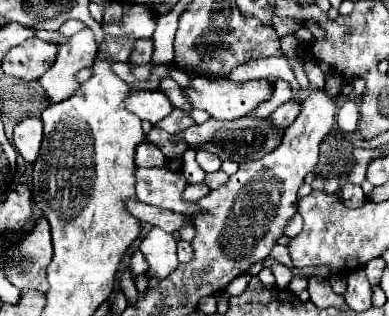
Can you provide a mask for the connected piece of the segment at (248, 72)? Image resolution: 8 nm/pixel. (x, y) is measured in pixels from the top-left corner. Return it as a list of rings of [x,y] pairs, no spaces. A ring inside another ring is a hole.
[[[281,57],[259,59],[259,61],[249,61],[245,65],[239,65],[237,69],[233,69],[233,73],[227,79],[235,79],[235,81],[247,81],[247,79],[283,79],[283,81],[289,81],[291,84],[293,98],[297,96],[300,90],[291,67]]]

